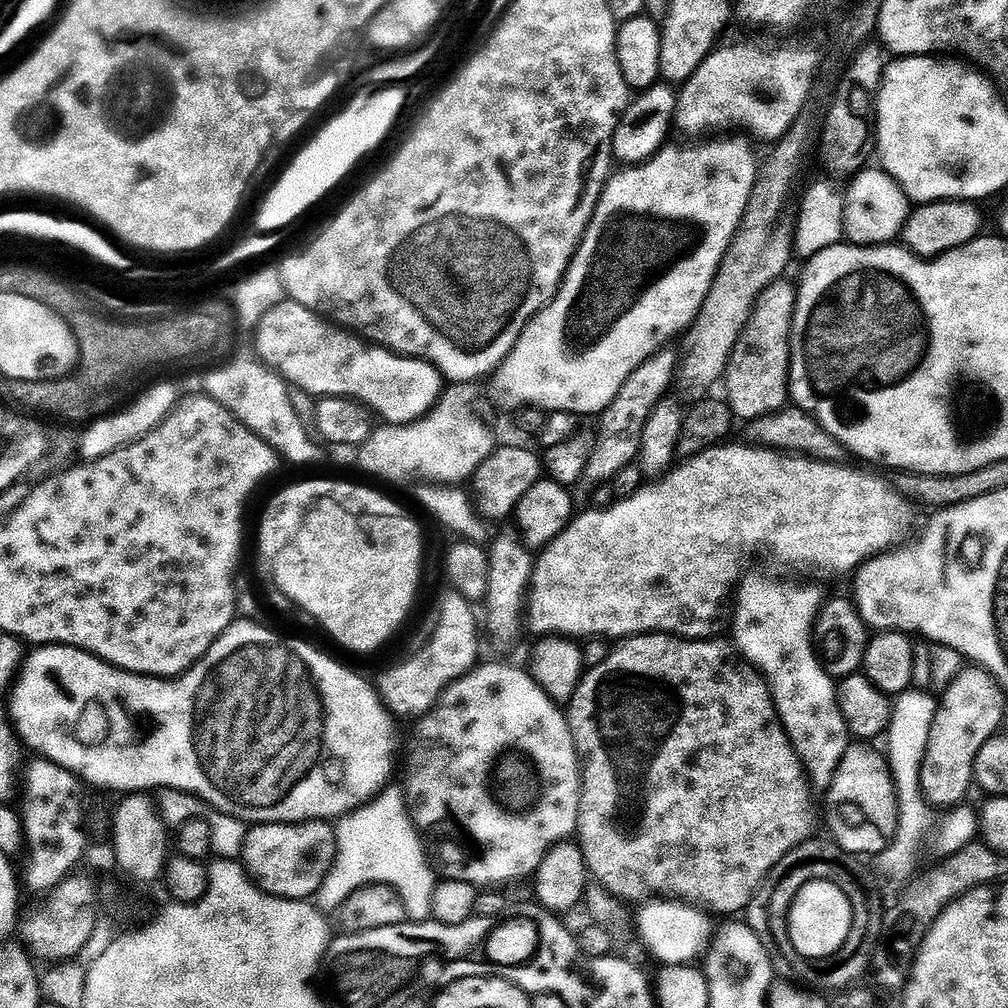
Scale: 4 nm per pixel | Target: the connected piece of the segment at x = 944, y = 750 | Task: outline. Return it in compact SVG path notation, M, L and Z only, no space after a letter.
M966 666L943 691L931 724L927 752L923 758L920 789L929 807L950 810L961 805L975 779L975 763L985 742L995 737L1002 722L1005 693L987 671Z

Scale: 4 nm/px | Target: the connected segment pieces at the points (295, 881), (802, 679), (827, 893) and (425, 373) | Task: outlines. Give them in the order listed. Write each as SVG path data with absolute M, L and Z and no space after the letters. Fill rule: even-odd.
M306 820L302 824L257 824L248 828L248 837L244 840L244 871L264 892L281 900L307 901L315 897L335 861L336 829L322 820Z
M747 580L739 585L735 597L736 617L732 620L731 636L734 647L768 683L772 701L776 703L776 715L792 740L792 749L799 757L811 787L827 790L832 785L836 768L842 762L842 754L848 749L850 733L840 714L840 707L836 705L837 681L826 674L812 646L812 629L822 600L808 588L791 588L788 584L772 584L768 580Z
M810 879L809 884L799 885L800 893L794 898L788 915L788 937L794 942L794 950L802 954L805 961L824 960L841 951L850 934L852 910L846 894L828 880Z
M289 299L265 314L255 327L254 335L259 359L279 372L289 385L297 384L302 391L313 392L316 398L347 396L358 400L389 425L422 419L439 403L446 384L438 369L428 361L398 356L365 342Z

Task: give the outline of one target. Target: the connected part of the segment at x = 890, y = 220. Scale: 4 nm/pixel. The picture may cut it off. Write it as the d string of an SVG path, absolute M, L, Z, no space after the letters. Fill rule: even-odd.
M873 166L860 172L846 188L844 197L844 234L853 244L879 246L897 239L908 220L910 201L897 182L887 172Z

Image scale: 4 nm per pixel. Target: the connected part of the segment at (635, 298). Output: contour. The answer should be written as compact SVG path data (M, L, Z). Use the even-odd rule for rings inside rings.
M740 136L734 137L733 140L708 140L705 144L692 144L689 148L665 146L649 160L621 167L609 179L604 192L600 195L592 221L589 222L588 229L584 231L584 237L580 239L580 245L576 247L575 254L572 255L572 261L556 296L537 316L528 321L514 350L504 359L503 364L491 377L490 383L492 383L493 390L496 391L497 402L504 408L535 406L541 410L547 410L549 413L575 413L580 418L607 410L619 391L622 390L623 384L661 347L660 340L666 339L668 335L677 334L678 336L692 323L692 319L704 304L704 299L708 297L708 290L714 282L716 272L720 269L729 245L744 222L744 213L748 211L748 201L752 199L757 179L756 156L752 153L751 146Z

